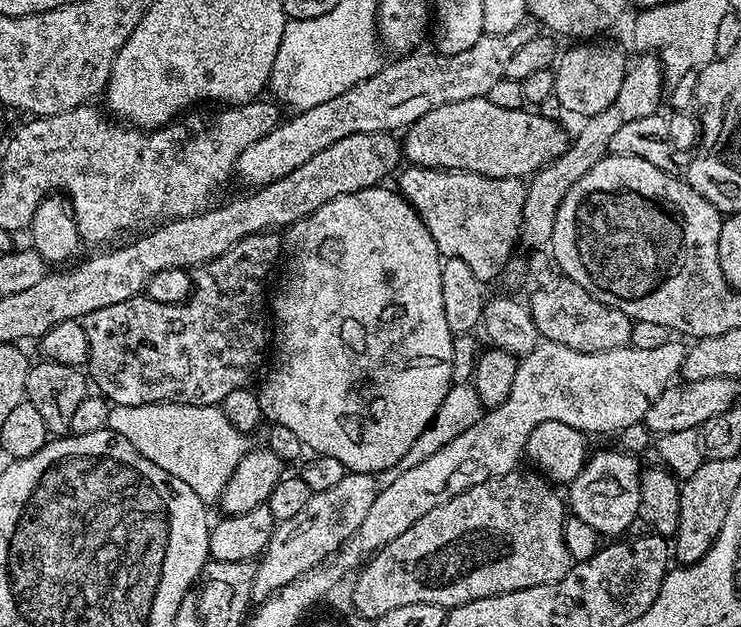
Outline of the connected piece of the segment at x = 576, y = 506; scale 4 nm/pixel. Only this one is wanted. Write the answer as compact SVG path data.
M593 451L588 456L584 468L566 488L568 490L566 500L570 505L571 515L582 518L582 522L590 522L590 526L594 526L596 532L608 538L627 533L624 531L632 523L637 523L640 515L640 478L642 473L642 465L640 466L638 462L640 460L625 451L613 451Z

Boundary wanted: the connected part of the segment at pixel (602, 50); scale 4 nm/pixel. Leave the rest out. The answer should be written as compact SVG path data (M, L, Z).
M600 42L571 45L572 48L559 55L554 68L553 95L562 103L562 108L567 115L574 114L584 120L592 119L614 102L627 72L628 58L625 58L622 51L608 44L596 43Z

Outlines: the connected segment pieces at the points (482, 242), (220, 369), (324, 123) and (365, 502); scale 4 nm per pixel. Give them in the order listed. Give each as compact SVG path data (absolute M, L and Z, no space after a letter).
M415 166L405 167L399 176L400 195L410 202L412 209L422 218L426 230L430 230L430 238L434 238L434 246L438 246L441 257L462 258L462 262L474 270L474 275L485 282L491 282L500 271L503 273L507 269L508 261L515 253L512 251L518 248L520 239L522 212L528 193L523 179L490 178L473 172L455 172L449 168Z
M275 231L259 232L250 238L242 238L242 242L238 242L233 248L226 250L226 254L214 258L208 264L201 264L192 268L190 272L192 295L180 304L163 304L157 300L137 298L126 302L118 302L114 306L102 306L102 310L94 310L94 314L86 314L82 321L86 330L86 340L90 342L90 354L88 355L86 372L94 385L95 391L113 405L193 404L194 406L220 406L223 405L226 394L230 394L230 390L249 387L253 383L251 380L255 378L256 371L260 367L262 367L261 369L265 367L266 353L270 348L270 296L269 293L264 293L264 283L267 282L268 275L272 272L272 267L275 264L277 267L281 256L281 237Z
M525 22L518 26L518 30L510 30L510 34L478 38L478 42L474 42L470 50L462 50L462 54L444 56L435 50L420 50L415 54L401 55L393 59L396 60L393 64L385 63L380 71L358 86L338 94L338 98L330 98L330 102L322 102L305 112L289 115L289 120L287 117L277 124L274 130L258 138L258 142L250 142L250 146L238 154L235 179L240 179L242 183L249 184L249 189L255 190L278 178L286 178L286 174L302 166L302 162L310 162L314 154L326 146L334 146L338 138L350 138L350 134L359 132L396 134L418 122L422 114L438 110L438 106L487 96L494 82L505 79L504 71L511 56L537 34L537 25Z
M348 472L342 482L337 482L331 490L314 492L310 502L306 502L306 506L302 506L302 511L294 514L294 518L279 521L264 555L259 557L256 564L253 597L271 596L282 586L294 582L294 578L306 574L306 570L333 556L356 533L362 518L366 518L370 506L374 506L378 491L376 480L375 475L366 472Z

